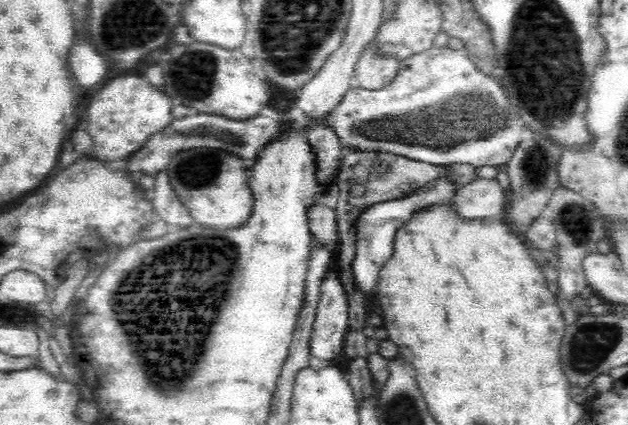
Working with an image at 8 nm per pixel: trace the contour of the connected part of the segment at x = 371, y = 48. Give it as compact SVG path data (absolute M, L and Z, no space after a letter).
M373 37L356 62L353 86L367 90L385 88L395 78L400 64L395 57L380 56L380 52L376 52Z

